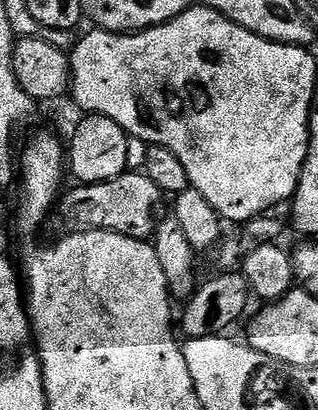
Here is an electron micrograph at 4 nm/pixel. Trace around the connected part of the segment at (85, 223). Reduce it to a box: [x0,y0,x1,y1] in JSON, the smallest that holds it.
[57,171,161,241]

